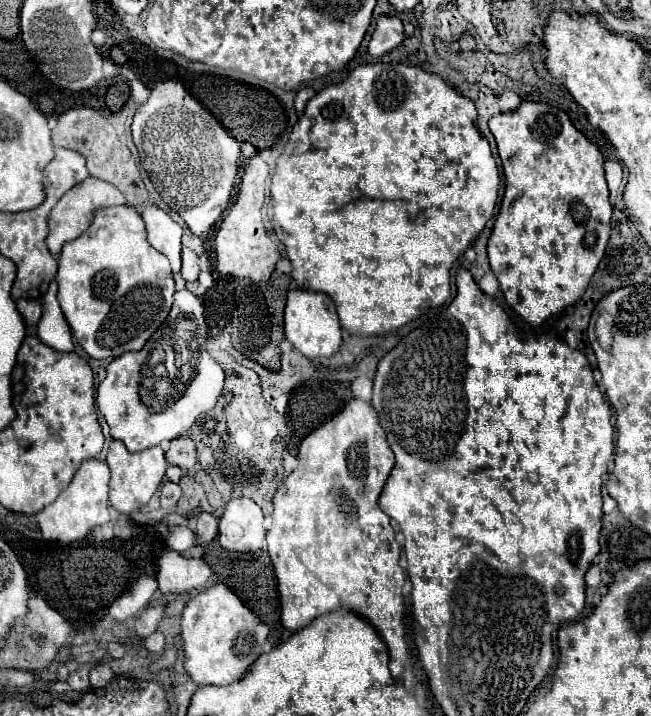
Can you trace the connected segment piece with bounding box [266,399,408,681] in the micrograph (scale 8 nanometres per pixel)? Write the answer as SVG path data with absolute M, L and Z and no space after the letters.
M352 399L340 417L320 425L300 443L298 467L284 479L284 485L272 499L272 527L266 533L266 543L278 579L282 625L290 631L298 631L320 615L348 609L376 629L388 647L392 677L400 681L408 657L402 625L404 571L398 565L400 545L394 539L390 517L378 507L378 497L392 467L394 453L386 443L384 429L378 425L376 411L360 399Z

